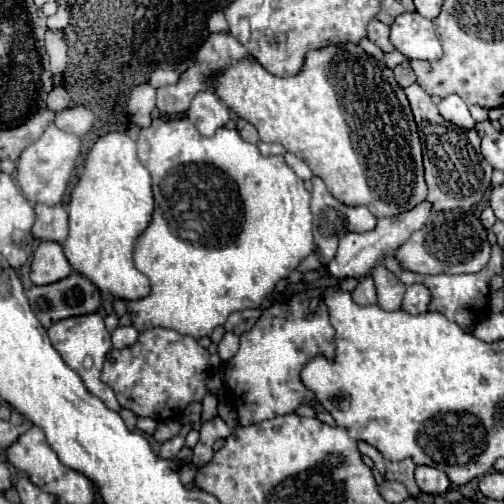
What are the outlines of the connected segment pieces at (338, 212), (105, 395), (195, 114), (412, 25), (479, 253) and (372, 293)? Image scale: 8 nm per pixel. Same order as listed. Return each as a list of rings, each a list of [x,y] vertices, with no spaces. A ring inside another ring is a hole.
[[[312,176],[312,214],[314,214],[314,242],[316,242],[316,252],[318,258],[322,262],[322,266],[326,266],[332,258],[334,252],[338,248],[338,240],[346,234],[346,232],[370,232],[376,228],[376,216],[366,208],[366,206],[346,206],[342,202],[338,202],[326,188],[324,180],[318,176]]]
[[[86,314],[86,316],[72,316],[66,320],[58,320],[58,324],[52,324],[48,328],[48,336],[50,336],[50,342],[54,344],[54,348],[58,348],[58,354],[62,356],[62,360],[66,360],[66,364],[82,376],[86,388],[94,396],[98,396],[110,410],[120,412],[120,404],[118,404],[112,388],[102,384],[102,380],[100,380],[104,358],[112,348],[110,332],[104,326],[104,318],[100,314]],[[84,360],[86,360],[86,364],[84,364]]]
[[[212,90],[198,92],[186,114],[188,114],[188,120],[204,136],[212,136],[218,128],[226,126],[226,122],[230,120],[228,106]]]
[[[404,12],[396,16],[390,42],[410,60],[438,60],[442,56],[442,46],[434,32],[434,22],[422,18],[418,12]]]
[[[440,212],[436,220],[430,220],[424,228],[414,232],[402,248],[398,248],[396,258],[406,270],[418,274],[474,274],[480,272],[490,260],[492,246],[486,236],[486,228],[472,212]]]
[[[364,276],[358,286],[354,288],[352,292],[352,298],[356,304],[360,306],[370,306],[370,304],[376,304],[376,290],[374,290],[374,282],[370,276]]]

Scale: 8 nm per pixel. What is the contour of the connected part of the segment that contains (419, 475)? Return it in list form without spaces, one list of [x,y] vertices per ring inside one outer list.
[[[432,466],[416,468],[416,484],[420,486],[422,492],[428,492],[428,494],[444,494],[450,488],[448,476]]]

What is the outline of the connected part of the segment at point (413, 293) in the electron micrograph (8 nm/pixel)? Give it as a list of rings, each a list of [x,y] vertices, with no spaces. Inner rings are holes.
[[[412,284],[406,288],[402,310],[410,312],[410,314],[422,314],[428,310],[430,300],[432,300],[430,288],[426,288],[424,284]]]

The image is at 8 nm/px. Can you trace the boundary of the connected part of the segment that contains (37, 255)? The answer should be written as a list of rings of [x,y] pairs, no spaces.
[[[42,242],[34,252],[30,278],[34,284],[52,284],[72,274],[72,266],[64,256],[64,248],[58,242]]]

